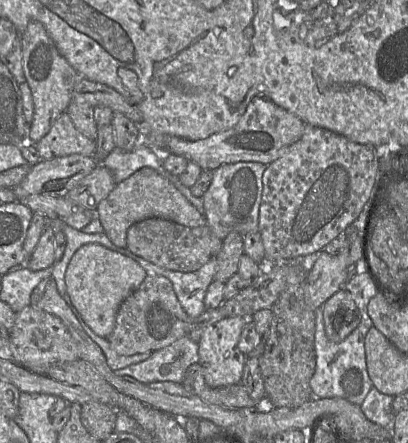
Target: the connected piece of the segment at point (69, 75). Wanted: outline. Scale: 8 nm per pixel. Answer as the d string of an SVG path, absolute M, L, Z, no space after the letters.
M31 21L21 35L22 64L26 82L33 97L34 115L28 127L27 141L35 144L51 129L55 120L66 111L80 75L60 54L45 27Z

